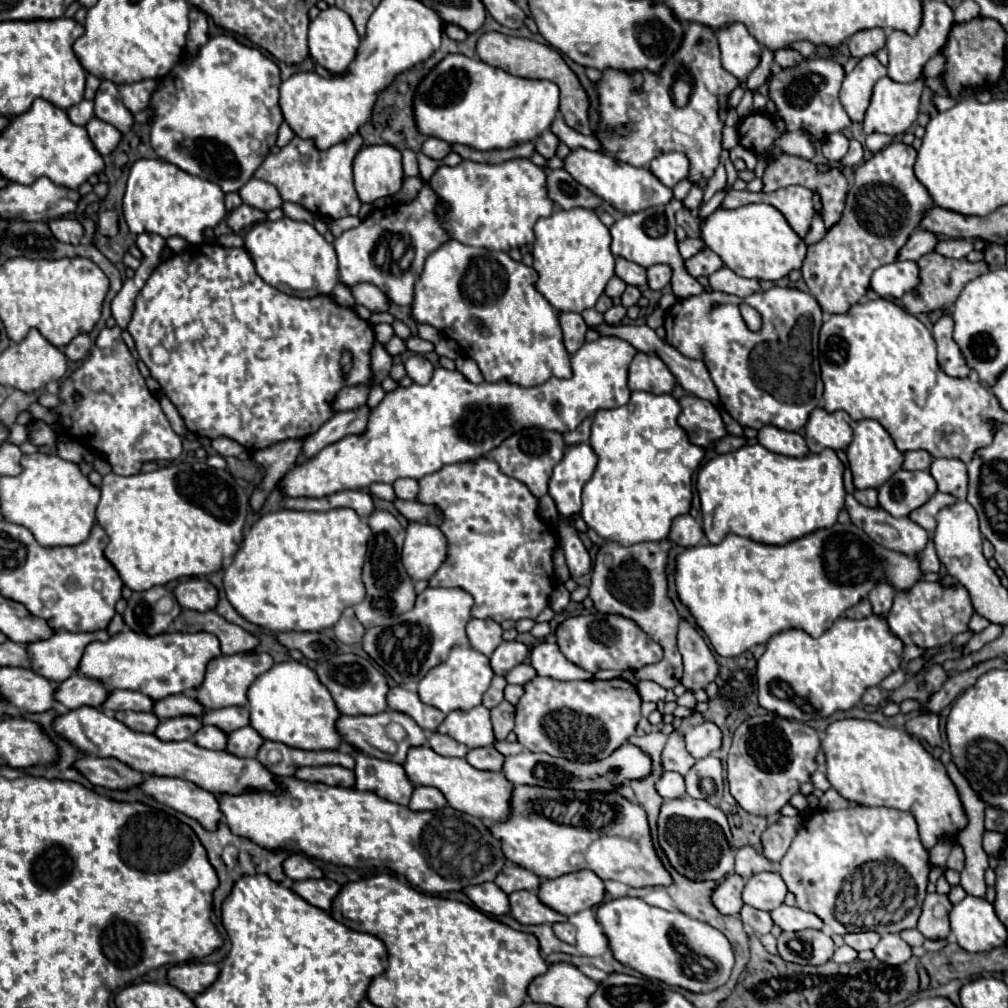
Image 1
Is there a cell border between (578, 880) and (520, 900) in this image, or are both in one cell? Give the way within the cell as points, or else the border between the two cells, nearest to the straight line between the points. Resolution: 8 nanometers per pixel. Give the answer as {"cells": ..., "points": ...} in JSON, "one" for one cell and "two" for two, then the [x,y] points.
{"cells":"two","points":[[536,891],[537,897],[539,897],[539,901],[541,903],[544,903],[553,911],[557,911],[557,913],[565,915],[565,917],[568,918]]}

